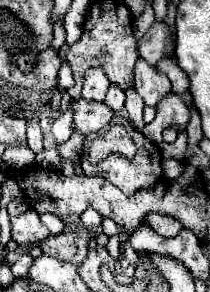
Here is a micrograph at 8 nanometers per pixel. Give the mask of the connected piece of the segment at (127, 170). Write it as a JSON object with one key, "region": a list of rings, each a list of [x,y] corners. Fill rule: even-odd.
{"region":[[[158,149],[158,171],[150,169],[150,159],[146,159],[148,155],[142,155],[142,161],[128,161],[124,157],[116,157],[110,155],[106,157],[100,165],[90,165],[88,157],[80,157],[80,167],[84,171],[84,175],[88,177],[104,177],[108,179],[112,185],[116,185],[124,195],[132,197],[136,191],[142,189],[152,189],[158,179],[162,179],[162,157],[160,157],[160,149]]]}

